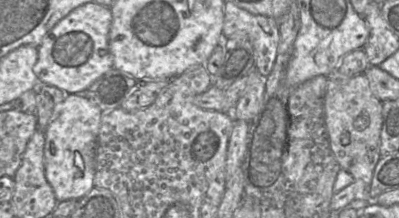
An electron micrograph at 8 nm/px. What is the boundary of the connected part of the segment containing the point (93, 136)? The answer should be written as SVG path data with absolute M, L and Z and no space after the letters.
M66 94L45 129L46 179L58 202L80 200L94 188L95 154L103 111L82 94Z

